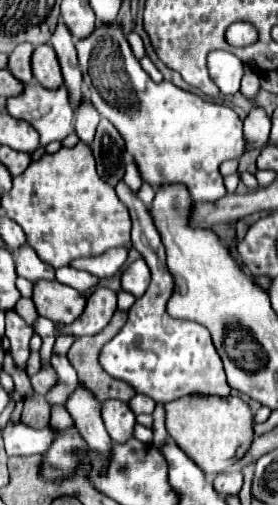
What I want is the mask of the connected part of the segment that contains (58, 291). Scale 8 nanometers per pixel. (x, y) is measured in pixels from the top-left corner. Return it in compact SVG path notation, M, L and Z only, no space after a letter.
M39 279L33 289L33 301L37 313L49 317L53 323L73 323L85 307L85 299L79 291L59 281Z

